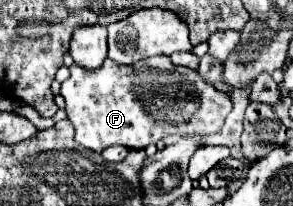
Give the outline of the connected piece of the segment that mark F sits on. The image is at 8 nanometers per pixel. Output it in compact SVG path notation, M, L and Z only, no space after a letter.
M167 56L149 58L141 66L125 70L111 60L93 72L71 66L71 76L61 84L59 94L65 100L67 118L75 128L75 142L93 152L103 152L113 144L145 148L147 144L155 144L171 134L207 136L219 132L231 112L231 98L227 94L205 84L197 76L197 69L193 72L189 68L173 66Z

